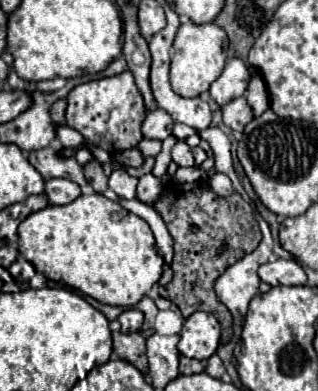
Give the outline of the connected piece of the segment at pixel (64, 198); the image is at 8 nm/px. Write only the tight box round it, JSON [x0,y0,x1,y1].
[44,178,80,206]

